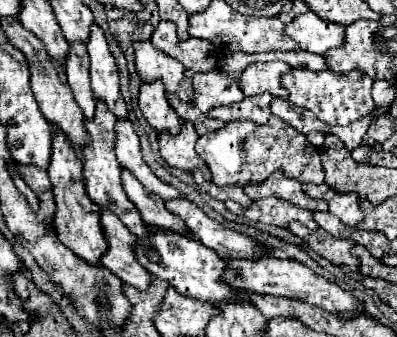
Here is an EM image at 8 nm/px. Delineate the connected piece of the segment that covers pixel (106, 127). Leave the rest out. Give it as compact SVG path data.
M96 99L96 111L92 119L84 119L84 127L90 135L90 141L82 147L82 163L84 163L84 185L86 185L86 193L88 197L100 205L100 207L108 207L114 215L118 215L122 219L122 223L140 239L144 239L146 235L146 227L144 221L140 217L140 211L126 199L126 193L122 189L120 183L120 163L116 161L114 155L114 123L116 123L116 115L112 115L112 111L108 111L108 107L104 107L104 103L100 103L100 99Z

